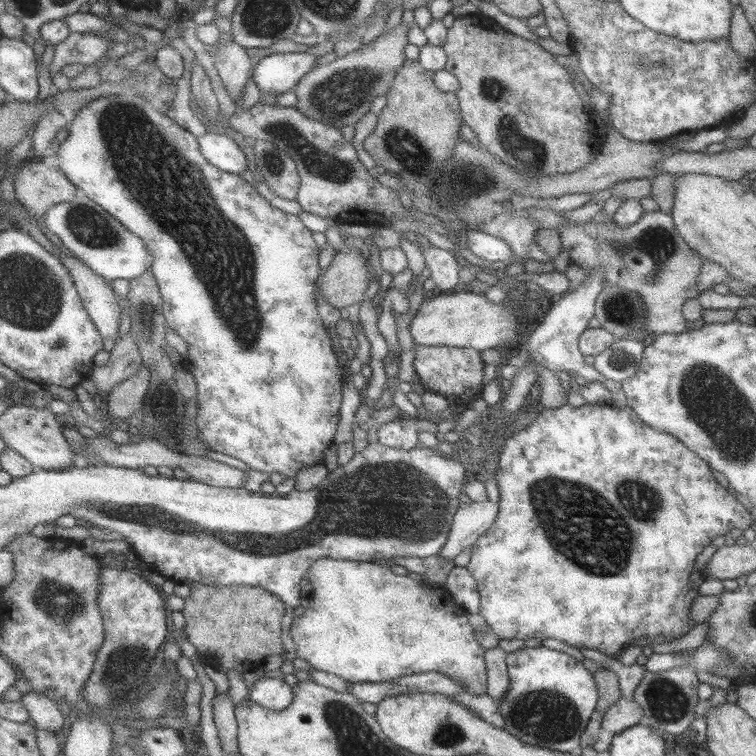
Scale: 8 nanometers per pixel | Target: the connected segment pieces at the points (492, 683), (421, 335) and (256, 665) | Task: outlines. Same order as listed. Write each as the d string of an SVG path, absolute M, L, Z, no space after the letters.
M497 645L491 650L484 650L484 664L486 666L486 695L498 703L509 688L506 653Z
M467 289L465 292L445 292L432 300L425 300L410 322L410 333L416 345L448 346L487 350L512 341L517 334L517 317L507 302L493 304L483 293Z
M191 582L191 594L185 599L182 612L187 619L185 632L203 652L203 661L223 673L235 670L244 673L260 669L272 655L283 655L281 622L287 612L286 602L259 586L209 586Z

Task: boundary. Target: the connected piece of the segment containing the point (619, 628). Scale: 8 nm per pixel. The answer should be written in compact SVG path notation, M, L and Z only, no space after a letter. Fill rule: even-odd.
M565 403L553 410L540 408L536 419L529 423L525 430L519 430L507 437L501 446L502 451L497 456L497 468L493 470L499 493L499 511L492 525L470 546L471 555L465 567L475 579L476 589L480 594L478 613L498 639L525 641L527 638L534 637L542 641L550 638L577 649L592 649L611 656L619 653L639 637L652 639L655 636L663 636L665 643L677 642L695 626L686 615L692 598L698 594L698 589L690 587L687 580L692 571L695 556L716 536L727 536L728 532L735 528L742 531L751 529L755 521L752 521L749 511L735 499L734 493L715 481L705 461L693 452L689 452L685 446L681 446L682 442L669 436L671 435L655 432L649 426L645 426L633 409L627 406L613 407L585 403L583 406L574 407ZM541 490L543 492L547 490L551 498L541 498ZM575 572L577 572L577 582L571 582L571 574Z

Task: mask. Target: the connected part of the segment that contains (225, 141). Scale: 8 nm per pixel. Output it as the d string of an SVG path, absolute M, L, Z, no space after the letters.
M209 132L199 135L198 140L201 143L201 153L209 160L209 163L221 171L239 175L248 170L247 156L229 135Z

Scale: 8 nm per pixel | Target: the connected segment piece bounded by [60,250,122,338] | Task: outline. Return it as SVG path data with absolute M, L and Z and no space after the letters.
M60 250L60 260L70 270L77 291L104 338L117 337L122 321L121 304L111 281L103 279L79 257Z

